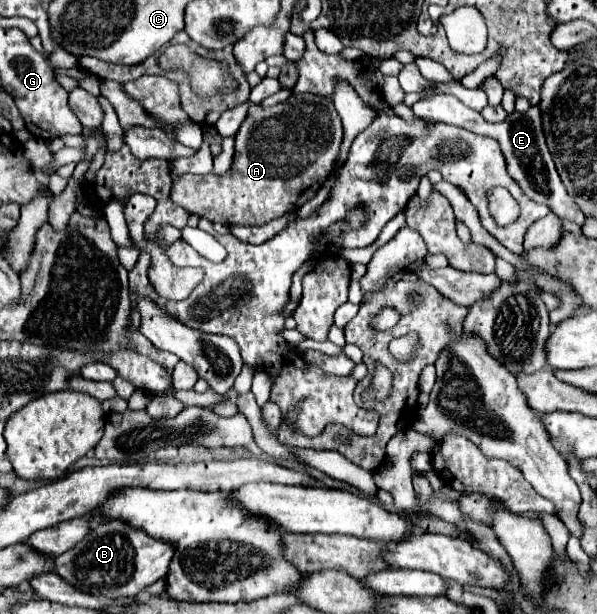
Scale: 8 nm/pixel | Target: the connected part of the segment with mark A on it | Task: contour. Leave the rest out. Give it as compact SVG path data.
M297 94L297 98L291 96L285 102L275 106L251 104L247 118L243 120L235 138L235 158L233 158L231 170L221 176L183 174L173 180L171 200L181 208L185 208L187 212L203 216L217 224L263 226L265 222L281 218L289 212L295 212L299 206L303 206L305 192L307 192L307 200L311 200L317 194L317 190L323 186L323 182L331 176L335 168L341 142L343 142L341 118L331 98L317 96L317 94Z

